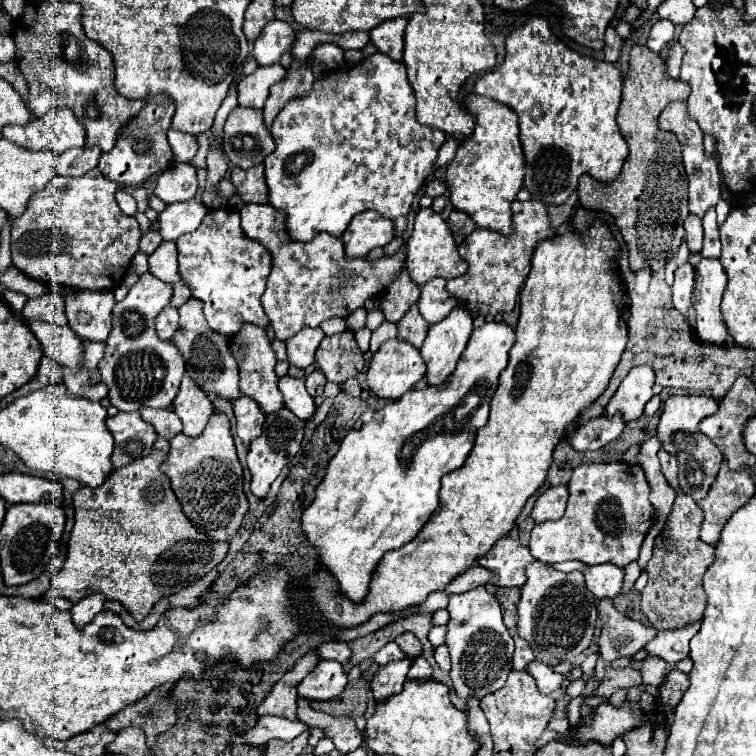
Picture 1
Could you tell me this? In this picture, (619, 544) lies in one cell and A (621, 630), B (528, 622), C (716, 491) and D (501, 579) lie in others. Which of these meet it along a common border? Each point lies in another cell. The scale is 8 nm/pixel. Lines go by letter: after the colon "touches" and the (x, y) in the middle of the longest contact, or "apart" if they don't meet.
A: apart
B: touches (543, 561)
C: apart
D: touches (530, 552)

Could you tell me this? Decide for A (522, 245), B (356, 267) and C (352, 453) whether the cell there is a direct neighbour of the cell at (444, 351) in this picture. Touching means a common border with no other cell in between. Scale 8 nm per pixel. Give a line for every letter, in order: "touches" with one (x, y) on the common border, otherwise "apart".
A: touches (468, 309)
B: apart
C: touches (457, 362)

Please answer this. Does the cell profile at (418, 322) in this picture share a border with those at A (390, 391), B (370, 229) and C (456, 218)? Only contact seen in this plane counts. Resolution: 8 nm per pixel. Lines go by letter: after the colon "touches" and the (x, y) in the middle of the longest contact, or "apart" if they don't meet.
A: touches (408, 342)
B: apart
C: apart

